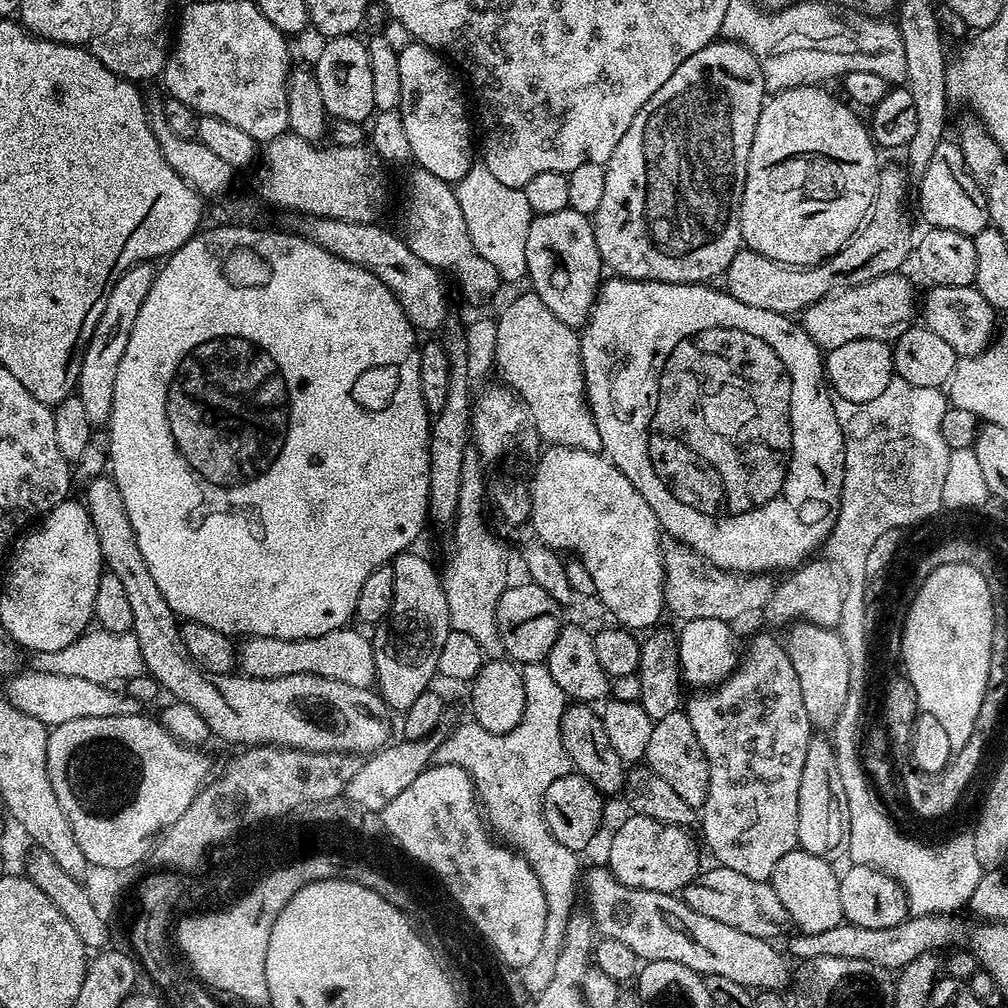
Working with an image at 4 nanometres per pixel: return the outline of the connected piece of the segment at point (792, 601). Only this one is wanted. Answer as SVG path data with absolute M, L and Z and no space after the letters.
M809 559L799 568L789 571L784 581L773 587L766 606L762 609L765 616L772 624L791 625L793 622L817 624L823 628L835 629L842 618L842 598L844 586L835 567L823 559Z

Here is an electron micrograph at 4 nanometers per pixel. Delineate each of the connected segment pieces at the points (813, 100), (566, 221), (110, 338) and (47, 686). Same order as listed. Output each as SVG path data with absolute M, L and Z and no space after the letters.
M799 84L797 88L787 88L781 92L771 93L765 99L764 109L758 118L758 126L754 130L754 142L750 146L748 165L746 166L744 193L740 199L741 241L747 247L754 249L758 254L762 254L774 262L793 264L796 268L806 268L814 264L819 264L821 260L827 260L839 248L844 247L848 239L855 232L860 231L860 226L865 221L864 215L866 214L866 210L870 210L870 202L876 193L876 174L878 171L878 163L876 164L877 145L873 144L865 121L863 119L859 120L855 116L857 113L839 95L837 95L838 97L831 96L824 88L827 87L814 84Z
M567 207L558 214L542 214L533 219L526 235L525 262L531 291L546 302L546 310L566 326L577 330L587 325L602 283L602 261L594 238L592 221Z
M145 262L126 270L126 274L122 274L122 278L114 282L106 298L106 306L102 306L102 318L98 318L98 326L94 326L94 334L90 334L90 342L82 354L82 366L78 370L75 393L80 397L82 406L86 406L86 414L93 429L103 429L112 416L114 378L118 378L118 366L122 363L126 342L130 342L130 330L134 330L138 310L142 310L142 302L146 302L146 294L150 294L153 275L153 265Z
M21 670L14 676L7 677L3 695L22 714L38 718L46 726L55 726L62 722L74 722L74 718L114 718L115 716L138 716L142 704L128 696L124 690L115 692L115 687L89 682L86 678L66 678L57 672L34 673Z

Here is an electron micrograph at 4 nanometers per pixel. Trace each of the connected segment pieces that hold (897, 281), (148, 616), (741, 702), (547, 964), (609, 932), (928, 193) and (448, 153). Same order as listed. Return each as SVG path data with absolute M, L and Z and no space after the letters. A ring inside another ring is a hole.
M900 272L879 276L853 288L842 288L824 296L805 308L802 327L812 341L822 350L846 346L855 340L883 340L895 342L908 328L913 327L918 316L918 296L910 281ZM804 319L804 320L803 320Z
M101 474L87 481L82 497L88 509L90 522L97 531L98 543L101 546L103 567L107 571L118 574L130 601L130 611L134 614L132 631L138 638L138 647L142 650L142 658L147 675L153 676L165 693L169 692L173 701L194 706L202 718L206 718L206 726L213 737L225 740L228 744L244 744L240 746L275 746L277 748L297 748L307 752L351 752L353 754L371 754L379 752L393 739L390 709L381 698L379 691L372 688L346 686L346 682L338 682L334 678L322 678L314 674L290 674L282 678L254 678L243 674L214 674L202 670L190 658L180 633L181 621L172 607L162 598L162 590L154 583L150 574L150 566L146 566L146 558L142 558L142 550L138 550L138 538L134 534L134 526L130 526L130 514L126 514L126 502L122 502L122 490L118 490L111 475Z
M756 636L748 644L748 653L743 653L742 659L733 668L729 676L719 684L695 693L686 711L690 718L690 726L694 726L694 734L698 734L698 746L706 754L706 762L710 766L710 786L706 794L706 802L702 809L704 815L704 840L712 851L712 856L721 868L729 868L737 874L746 874L746 878L755 880L771 881L774 874L774 866L778 866L781 858L786 854L797 851L798 845L798 786L802 782L802 762L806 760L806 746L812 741L814 729L810 718L806 714L806 705L802 702L802 690L798 686L798 674L794 674L794 666L788 657L788 649L783 643L780 644L772 636Z
M547 663L525 664L522 671L526 706L518 726L509 732L494 734L475 722L460 724L444 741L441 739L437 743L434 760L437 764L466 770L476 787L476 799L489 829L497 837L504 836L500 837L503 843L522 857L534 874L538 874L542 894L546 894L546 934L542 934L538 955L518 972L518 979L529 997L535 998L554 978L558 954L562 954L566 938L566 926L574 914L572 906L576 892L578 896L578 877L582 867L581 857L556 841L544 818L544 795L546 790L550 790L550 782L573 771L562 746L560 729L562 714L570 701L562 686L554 682Z
M607 867L592 868L583 873L582 892L588 895L587 915L591 916L596 931L601 937L618 938L625 946L634 950L637 961L647 962L682 962L682 966L690 966L690 970L699 972L705 978L719 978L738 982L749 990L784 990L790 984L790 968L780 957L775 943L754 938L754 934L742 934L742 930L734 930L734 926L726 926L723 922L714 922L714 918L706 918L706 914L698 914L698 910L690 910L679 895L654 890L638 890L618 882Z
M941 142L934 150L934 158L924 167L918 178L920 184L920 212L924 215L925 225L946 230L958 230L958 234L974 237L983 228L989 227L986 198L966 170L960 153L959 143Z
M408 42L405 48L399 49L400 57L398 58L398 74L402 74L402 98L400 99L399 114L402 120L402 126L405 128L406 139L410 142L410 150L412 151L411 159L415 161L417 165L426 170L430 170L430 174L434 174L438 178L449 182L457 182L463 178L463 176L472 168L474 165L474 158L472 158L472 152L474 156L474 124L468 121L468 112L470 116L470 108L464 105L464 96L466 100L466 88L462 83L461 77L454 71L453 65L449 63L445 57L441 56L440 53L434 51L433 48L428 48L424 44L419 42Z

